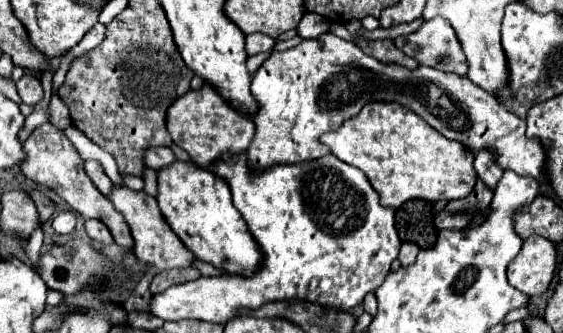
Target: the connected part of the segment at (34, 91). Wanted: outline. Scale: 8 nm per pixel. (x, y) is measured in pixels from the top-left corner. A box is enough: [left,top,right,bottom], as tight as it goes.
[16,75,44,105]

